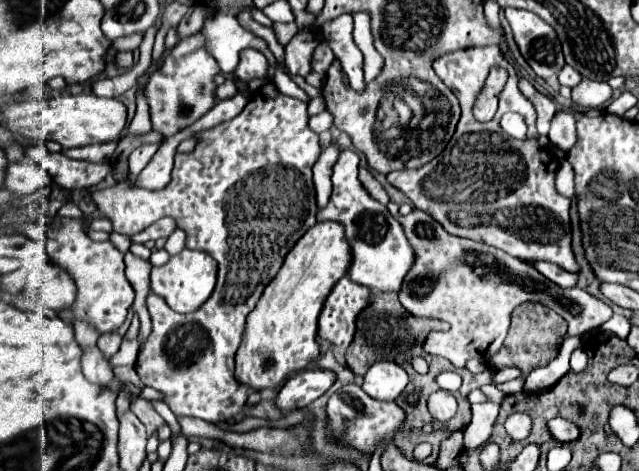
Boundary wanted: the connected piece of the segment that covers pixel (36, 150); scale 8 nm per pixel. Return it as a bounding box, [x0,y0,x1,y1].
[24,142,114,190]

